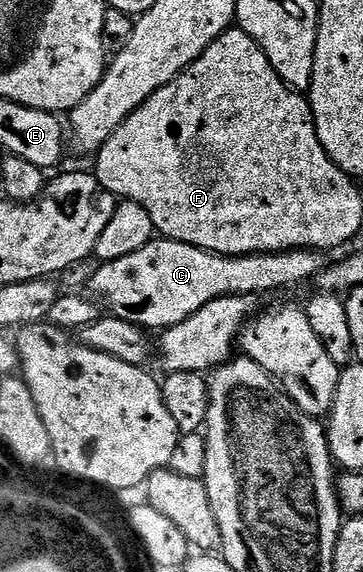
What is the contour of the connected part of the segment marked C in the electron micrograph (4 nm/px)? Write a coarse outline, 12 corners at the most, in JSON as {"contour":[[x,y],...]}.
{"contour":[[154,237],[93,275],[108,310],[178,327],[316,280],[319,251],[217,255]]}

